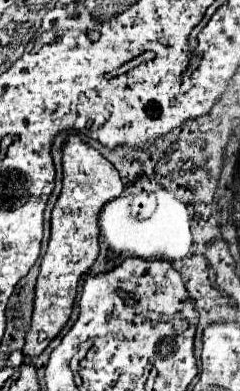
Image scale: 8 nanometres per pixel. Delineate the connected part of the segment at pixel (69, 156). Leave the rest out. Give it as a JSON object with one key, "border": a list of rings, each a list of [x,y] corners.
{"border":[[[77,134],[65,138],[61,148],[63,160],[63,190],[51,212],[51,240],[43,256],[35,284],[35,310],[31,330],[25,336],[23,356],[39,356],[47,344],[61,332],[71,316],[77,296],[79,278],[93,266],[99,256],[98,218],[101,208],[123,192],[117,168],[103,158],[95,148],[85,144]]]}

